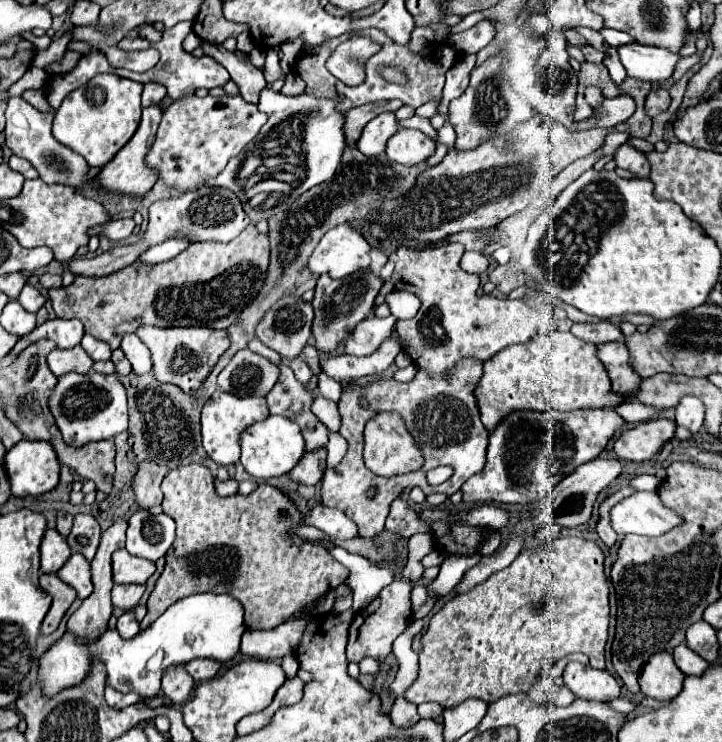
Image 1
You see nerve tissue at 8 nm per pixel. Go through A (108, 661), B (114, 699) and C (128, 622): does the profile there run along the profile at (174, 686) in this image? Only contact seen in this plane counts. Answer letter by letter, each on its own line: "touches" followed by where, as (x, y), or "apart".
A: touches (165, 673)
B: apart
C: apart

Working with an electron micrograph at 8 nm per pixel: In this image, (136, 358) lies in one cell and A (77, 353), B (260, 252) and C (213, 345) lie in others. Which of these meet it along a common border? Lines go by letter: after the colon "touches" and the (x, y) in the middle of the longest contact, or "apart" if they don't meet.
A: apart
B: touches (122, 338)
C: touches (147, 349)

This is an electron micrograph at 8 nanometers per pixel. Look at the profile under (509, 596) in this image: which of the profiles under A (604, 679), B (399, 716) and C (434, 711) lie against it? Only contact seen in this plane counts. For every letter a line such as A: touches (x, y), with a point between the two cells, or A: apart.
A: touches (595, 667)
B: touches (408, 700)
C: touches (432, 701)

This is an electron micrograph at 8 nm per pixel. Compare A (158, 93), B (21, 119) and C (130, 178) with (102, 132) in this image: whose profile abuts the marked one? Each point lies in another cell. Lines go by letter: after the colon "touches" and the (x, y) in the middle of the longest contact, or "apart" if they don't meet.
A: touches (141, 96)
B: touches (66, 145)
C: touches (125, 143)

